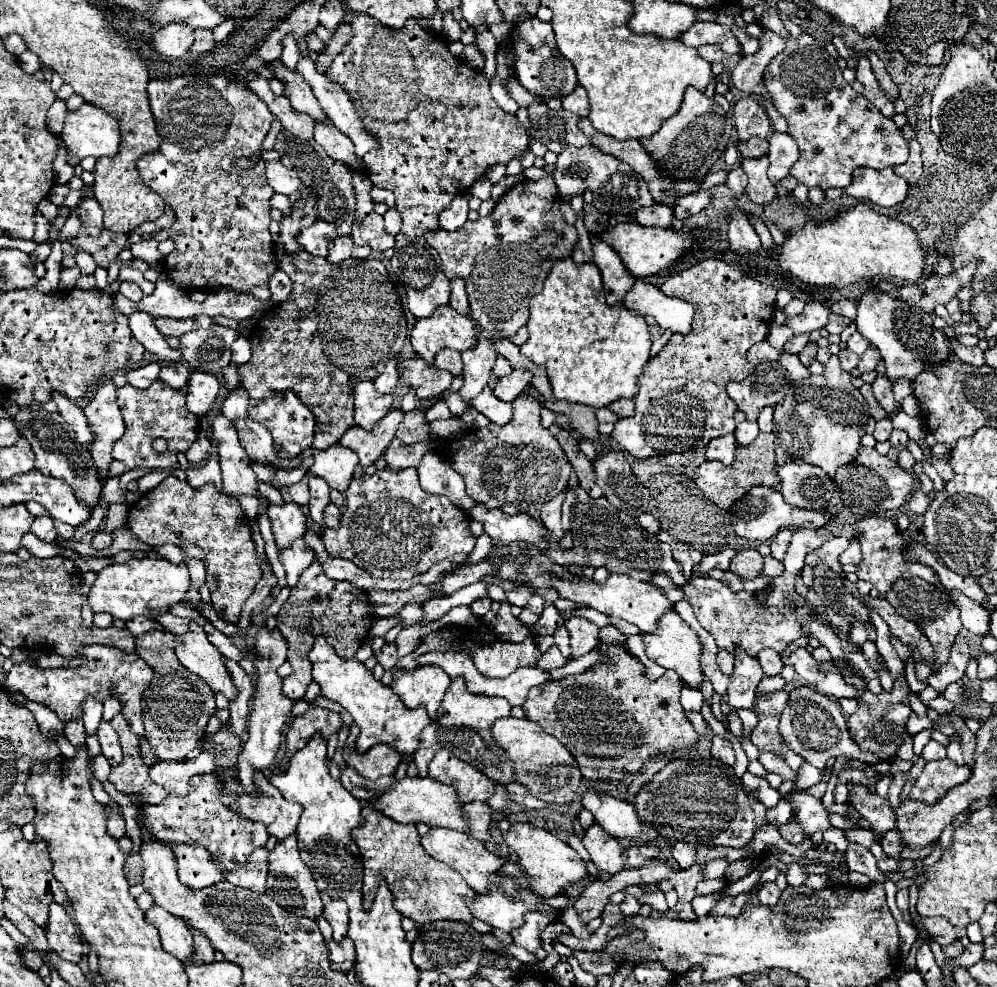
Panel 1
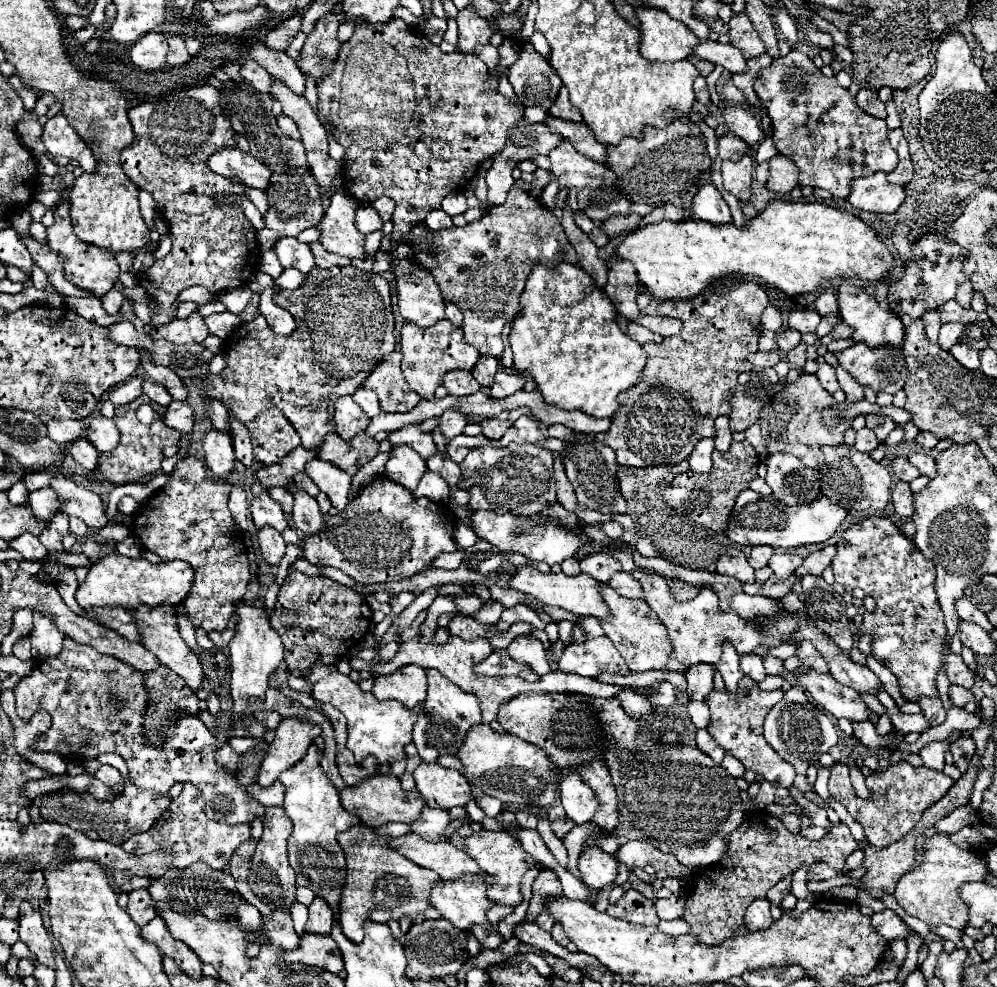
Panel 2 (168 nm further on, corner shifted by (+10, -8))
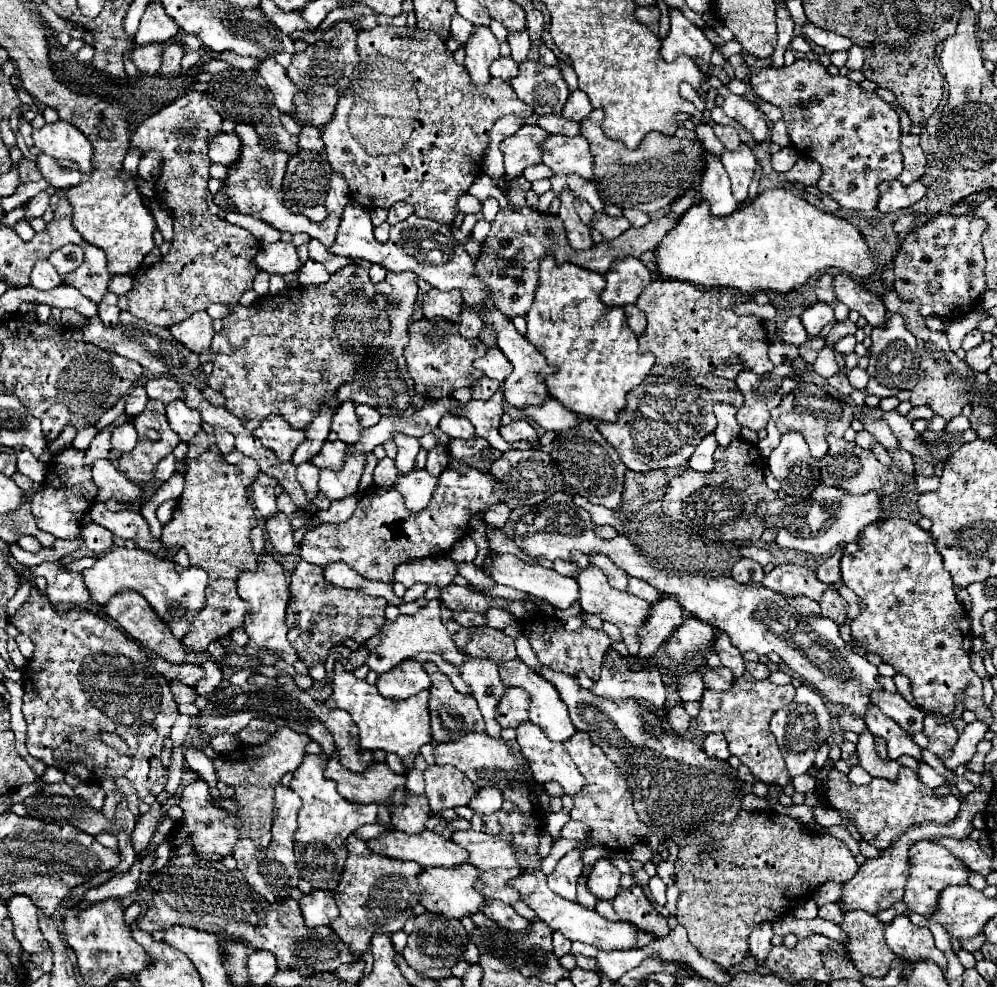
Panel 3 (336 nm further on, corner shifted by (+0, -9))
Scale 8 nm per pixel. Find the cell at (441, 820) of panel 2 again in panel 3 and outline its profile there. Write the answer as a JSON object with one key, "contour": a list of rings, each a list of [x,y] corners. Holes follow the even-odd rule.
{"contour":[[[400,790],[400,792],[394,792],[392,800],[396,804],[396,808],[392,810],[394,828],[406,834],[422,834],[432,814],[426,796],[414,796],[414,794]]]}

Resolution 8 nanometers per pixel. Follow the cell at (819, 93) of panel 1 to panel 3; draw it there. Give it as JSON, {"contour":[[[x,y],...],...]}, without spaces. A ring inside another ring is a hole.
{"contour":[[[798,58],[792,66],[784,68],[762,68],[760,72],[750,72],[752,90],[766,102],[778,106],[784,114],[788,126],[788,136],[794,142],[794,150],[800,156],[812,158],[822,166],[822,178],[818,188],[824,194],[830,194],[842,208],[852,210],[872,210],[878,202],[876,186],[884,180],[894,180],[902,172],[902,154],[900,154],[900,122],[898,114],[878,98],[874,92],[860,90],[858,84],[850,82],[846,76],[830,76],[828,70],[814,60]]]}

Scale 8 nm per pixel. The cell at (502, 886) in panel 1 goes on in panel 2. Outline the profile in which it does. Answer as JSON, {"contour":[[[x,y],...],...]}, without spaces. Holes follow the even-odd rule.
{"contour":[[[478,873],[434,883],[430,891],[430,905],[442,915],[442,919],[448,919],[458,929],[468,929],[476,923],[488,927],[486,911],[494,903],[486,899],[484,877],[484,873]]]}

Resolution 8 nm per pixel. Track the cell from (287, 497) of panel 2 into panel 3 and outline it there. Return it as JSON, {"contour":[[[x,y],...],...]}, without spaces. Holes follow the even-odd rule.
{"contour":[[[282,492],[280,496],[278,496],[278,508],[280,508],[280,512],[284,512],[286,516],[296,516],[296,512],[298,512],[298,508],[294,506],[294,502],[290,500],[290,496],[286,496],[286,492]]]}

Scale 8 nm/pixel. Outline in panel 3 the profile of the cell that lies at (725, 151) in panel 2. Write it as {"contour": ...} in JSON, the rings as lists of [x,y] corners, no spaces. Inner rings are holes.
{"contour":[[[714,124],[714,132],[716,136],[720,138],[720,142],[726,146],[726,150],[734,150],[738,148],[742,142],[740,142],[740,136],[738,136],[738,130],[732,128],[732,126],[720,126],[720,124]]]}

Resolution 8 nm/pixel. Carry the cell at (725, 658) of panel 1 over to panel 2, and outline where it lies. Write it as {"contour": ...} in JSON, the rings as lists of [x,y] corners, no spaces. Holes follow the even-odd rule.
{"contour":[[[698,663],[696,667],[690,667],[686,675],[686,683],[688,683],[686,687],[688,699],[702,701],[704,695],[708,695],[708,691],[714,687],[714,667],[706,663]]]}

